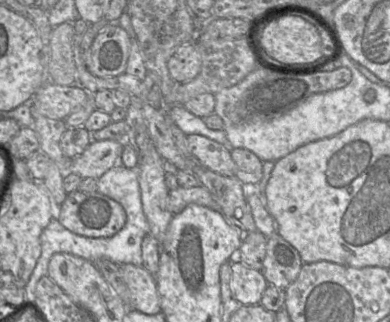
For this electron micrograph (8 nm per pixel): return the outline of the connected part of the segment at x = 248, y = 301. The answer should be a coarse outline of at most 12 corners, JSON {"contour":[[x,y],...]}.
{"contour":[[231,264],[232,291],[242,305],[261,304],[262,271]]}

